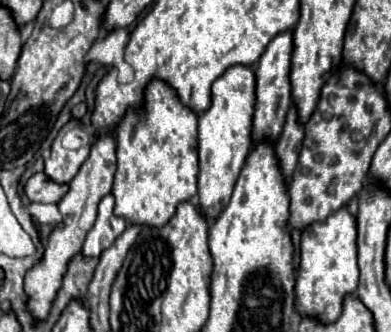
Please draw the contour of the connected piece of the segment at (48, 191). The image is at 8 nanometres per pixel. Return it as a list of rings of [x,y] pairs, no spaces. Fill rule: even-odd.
[[[35,173],[25,185],[25,195],[31,203],[59,203],[67,191],[67,183],[55,183],[45,173]]]

